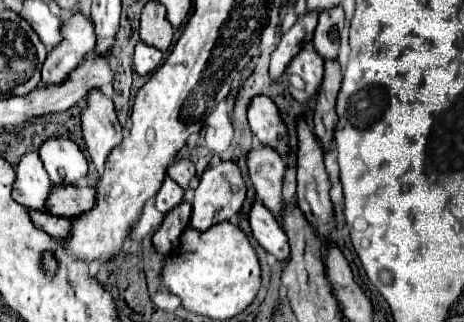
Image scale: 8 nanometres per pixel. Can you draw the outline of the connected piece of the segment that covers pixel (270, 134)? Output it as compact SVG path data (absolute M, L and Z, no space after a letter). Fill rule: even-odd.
M256 96L248 110L248 122L254 136L264 144L274 148L280 156L290 154L288 128L280 116L278 106L268 96Z

